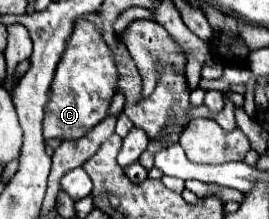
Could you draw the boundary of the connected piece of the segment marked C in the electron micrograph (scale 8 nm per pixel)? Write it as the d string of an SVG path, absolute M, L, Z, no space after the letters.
M85 16L77 18L73 24L73 34L69 36L69 42L61 54L61 62L57 64L53 88L49 90L49 106L45 106L47 112L43 121L44 139L77 140L95 124L105 120L109 104L117 92L117 78L119 72L101 30Z

